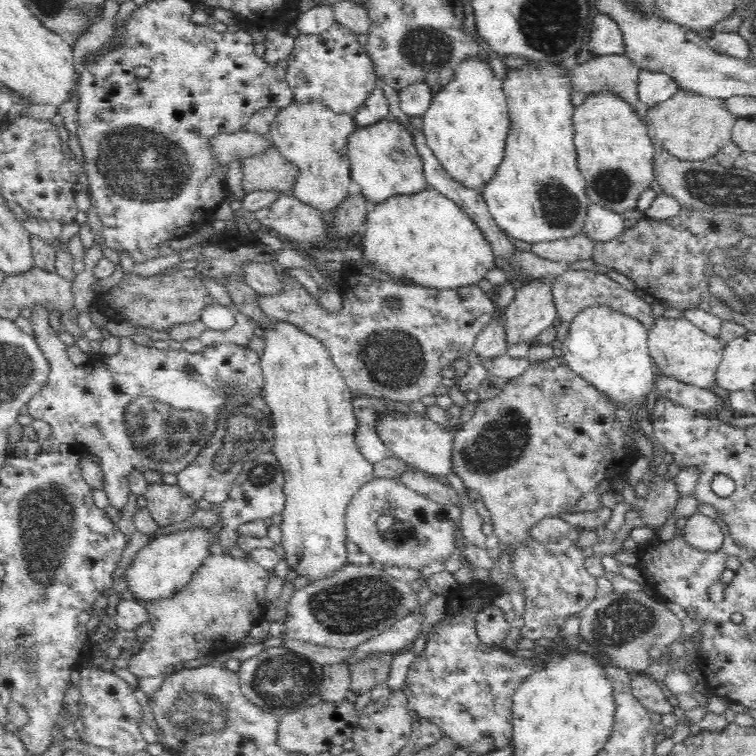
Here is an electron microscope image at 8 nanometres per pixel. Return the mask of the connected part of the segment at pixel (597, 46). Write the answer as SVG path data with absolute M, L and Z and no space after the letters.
M598 13L590 24L588 49L597 55L623 54L625 52L622 34L614 20Z

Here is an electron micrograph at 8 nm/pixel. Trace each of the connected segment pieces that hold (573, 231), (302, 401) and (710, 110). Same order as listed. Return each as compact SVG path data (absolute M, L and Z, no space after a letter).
M544 65L546 65L546 67L542 67L541 69L538 69L538 67L530 67L524 70L508 70L507 77L503 81L503 91L506 93L507 105L509 106L511 127L507 136L505 157L502 164L498 167L497 175L482 191L487 209L490 211L490 217L492 217L494 223L502 229L502 232L512 238L512 240L526 242L526 244L531 244L532 246L534 246L534 244L546 244L558 240L570 240L570 238L574 238L574 236L583 233L589 211L589 202L585 191L585 180L577 163L578 157L573 141L574 127L572 114L574 107L570 102L570 83L558 75L556 65Z
M278 323L275 329L264 330L266 335L265 351L261 356L261 370L263 371L263 392L265 393L265 401L271 408L271 413L274 419L274 434L275 441L271 452L278 459L280 466L283 468L283 475L285 483L283 484L283 493L285 496L285 508L283 509L282 517L284 520L279 525L282 536L281 544L284 548L284 555L282 558L286 560L290 571L294 570L296 576L300 578L306 578L310 580L310 583L326 580L336 573L343 571L343 568L348 565L349 554L347 549L347 542L349 536L346 528L346 514L348 506L351 504L352 497L358 490L364 486L367 482L375 479L375 472L373 464L360 452L360 449L355 443L354 432L356 430L357 418L355 417L352 408L352 396L353 392L346 383L346 380L342 377L342 374L338 371L338 368L331 360L326 347L315 339L314 337L306 334L303 330L300 330L288 323Z
M678 89L674 96L648 109L651 134L662 141L680 160L704 161L731 140L736 117L726 109L724 99L708 98L692 91Z

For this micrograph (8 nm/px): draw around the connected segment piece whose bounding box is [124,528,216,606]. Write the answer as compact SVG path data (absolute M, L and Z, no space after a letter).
M208 528L188 529L170 535L160 535L140 550L124 572L132 599L146 606L150 603L168 600L178 594L191 580L194 571L211 554L209 545L216 536Z

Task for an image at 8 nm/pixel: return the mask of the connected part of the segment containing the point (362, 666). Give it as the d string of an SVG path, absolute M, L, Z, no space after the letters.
M383 654L379 657L370 657L358 664L352 665L350 690L359 696L368 694L374 686L387 682L391 671L393 655Z

